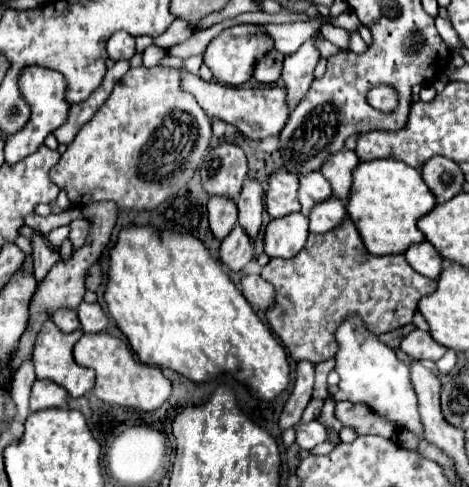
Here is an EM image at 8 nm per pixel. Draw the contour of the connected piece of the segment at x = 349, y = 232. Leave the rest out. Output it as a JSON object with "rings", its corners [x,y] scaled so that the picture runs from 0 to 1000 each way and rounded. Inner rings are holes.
{"rings":[[[736,452],[710,476],[659,480],[650,509],[629,530],[616,534],[578,530],[574,542],[557,554],[557,567],[586,591],[582,628],[565,637],[565,653],[578,678],[608,706],[608,715],[629,739],[663,739],[667,747],[680,747],[714,731],[719,723],[714,674],[740,653],[740,645],[765,645],[795,686],[817,686],[872,665],[889,641],[893,616],[932,591],[932,579],[885,559],[859,522],[851,526],[787,522],[748,452]]]}

